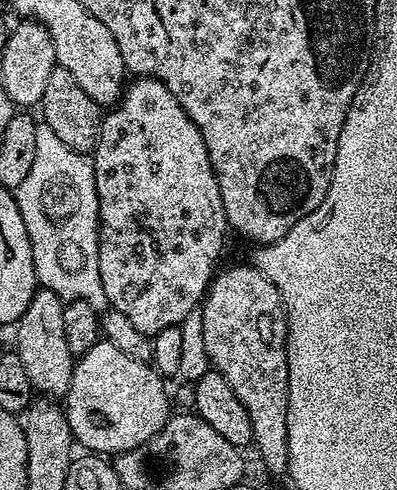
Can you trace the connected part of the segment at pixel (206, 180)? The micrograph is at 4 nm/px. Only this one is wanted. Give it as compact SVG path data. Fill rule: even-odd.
M136 78L125 87L124 95L120 97L119 104L111 109L112 112L103 117L100 122L100 137L96 143L94 163L96 166L96 189L98 190L98 210L100 211L100 257L98 270L102 290L106 290L106 298L111 307L122 310L126 318L130 318L137 330L148 337L157 336L162 330L175 328L182 324L183 319L190 310L201 307L208 285L212 283L214 273L217 271L216 259L224 248L224 235L229 235L228 219L222 206L222 194L218 186L216 172L210 162L210 154L206 150L206 142L202 142L202 134L198 134L198 126L182 110L178 98L166 90L160 80L151 78Z

